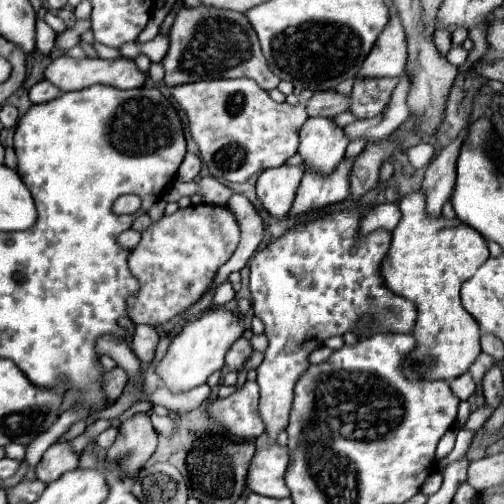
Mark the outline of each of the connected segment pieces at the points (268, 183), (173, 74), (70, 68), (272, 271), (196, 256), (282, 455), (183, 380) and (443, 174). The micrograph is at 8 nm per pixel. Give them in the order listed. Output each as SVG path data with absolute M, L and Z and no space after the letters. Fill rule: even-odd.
M278 166L268 168L260 174L256 182L256 194L262 206L276 218L284 218L296 198L296 190L300 184L304 170L300 166Z
M182 8L170 30L170 50L162 60L166 76L164 82L174 88L198 80L216 78L252 78L264 90L278 86L280 78L268 68L260 50L258 36L248 24L248 18L240 12L216 10L216 8Z
M68 54L56 58L50 62L46 68L46 80L56 84L62 92L70 90L82 90L92 84L106 84L106 86L116 86L120 90L130 90L130 88L142 88L146 84L148 72L138 70L136 62L132 58L116 58L116 60L102 60L102 58L72 58Z
M370 206L346 208L296 224L250 260L254 314L262 318L268 336L266 356L258 366L256 378L260 386L258 416L272 442L288 426L294 386L310 368L308 356L326 338L356 332L364 316L372 320L364 336L378 332L410 334L416 328L416 304L392 294L380 272L382 260L390 250L392 234L386 230L360 234L360 220L368 210ZM350 250L354 252L350 254Z
M198 204L180 208L172 216L162 216L158 222L152 222L148 230L142 232L142 240L134 250L130 250L128 256L128 268L132 276L138 280L140 290L138 294L130 294L128 304L128 316L134 324L166 324L192 304L196 304L208 286L212 284L216 270L234 254L236 246L240 242L240 226L234 216L234 212L228 206L212 206L212 204Z
M266 436L256 440L256 456L248 468L248 486L252 492L262 496L280 498L280 494L290 496L288 486L284 484L284 474L290 462L288 450L278 446L276 442L270 444Z
M212 308L182 328L182 332L168 346L168 352L160 360L156 372L172 392L192 390L204 384L210 374L224 368L224 358L228 354L228 348L232 348L232 344L238 338L242 338L244 330L246 330L244 320L238 312L226 308Z
M462 136L454 138L442 152L430 162L422 190L426 194L426 210L432 216L440 216L442 204L452 196L456 182L456 162L460 156Z

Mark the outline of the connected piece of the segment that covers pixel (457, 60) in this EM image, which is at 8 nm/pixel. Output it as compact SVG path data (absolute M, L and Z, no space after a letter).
M454 46L450 52L448 52L448 62L452 62L454 66L462 66L464 60L468 58L468 50L464 50L462 46Z

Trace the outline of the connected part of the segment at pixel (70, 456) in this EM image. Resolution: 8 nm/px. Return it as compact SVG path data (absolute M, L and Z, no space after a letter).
M54 442L42 456L42 460L36 466L36 476L42 482L52 482L56 480L60 474L70 472L78 466L80 458L74 452L70 442Z

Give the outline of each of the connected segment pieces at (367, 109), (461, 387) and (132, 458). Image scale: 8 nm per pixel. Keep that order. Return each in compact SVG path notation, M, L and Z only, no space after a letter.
M358 78L352 90L350 112L360 120L384 112L396 84L398 78Z
M466 372L454 380L450 380L450 386L452 386L452 392L460 398L460 400L468 400L474 392L476 392L476 382L474 378Z
M138 412L132 418L126 418L118 426L118 438L108 450L108 460L118 460L126 472L126 478L136 474L144 462L154 454L158 444L158 434L152 428L150 416Z

